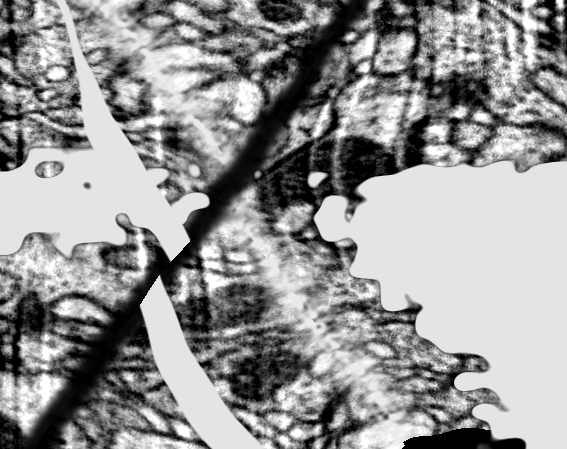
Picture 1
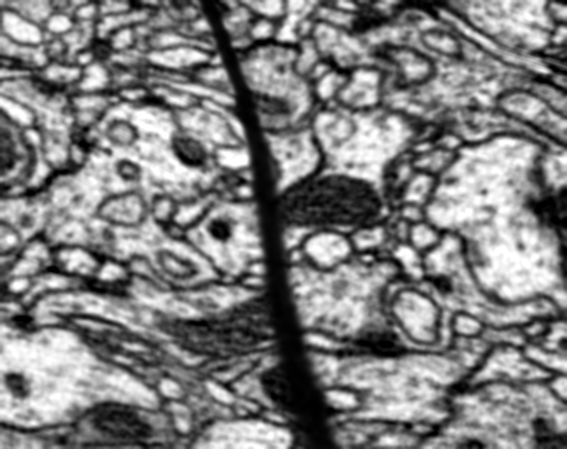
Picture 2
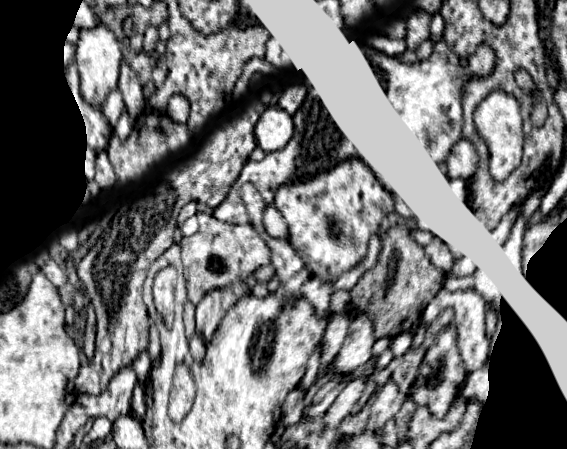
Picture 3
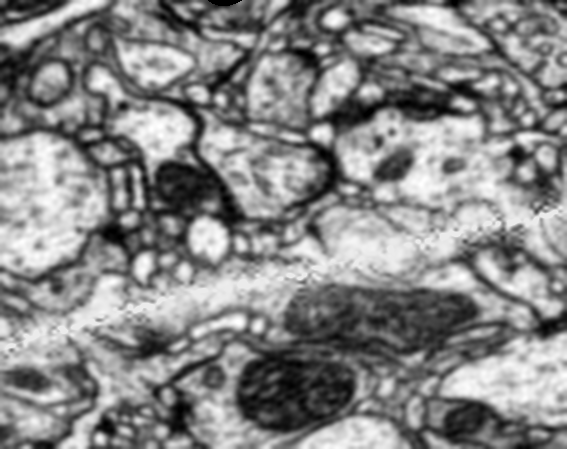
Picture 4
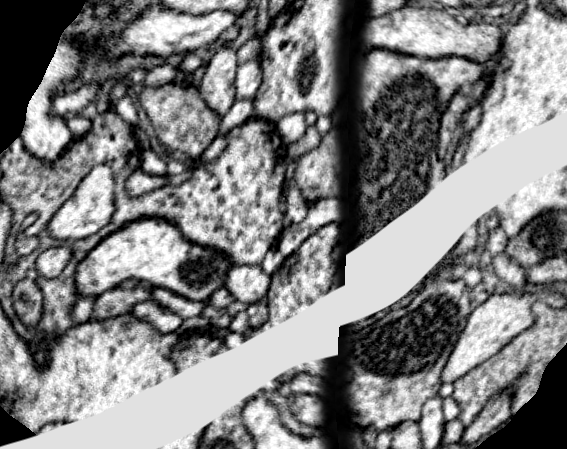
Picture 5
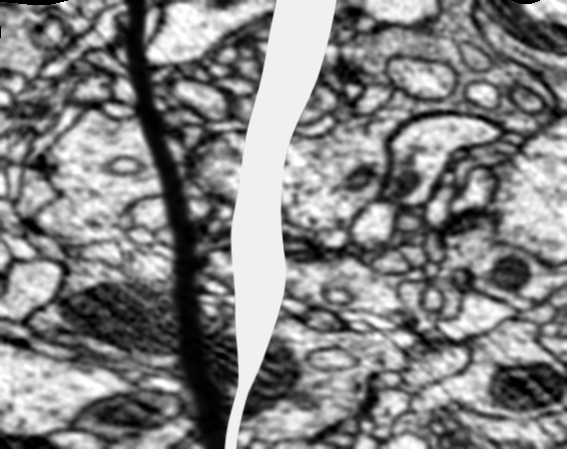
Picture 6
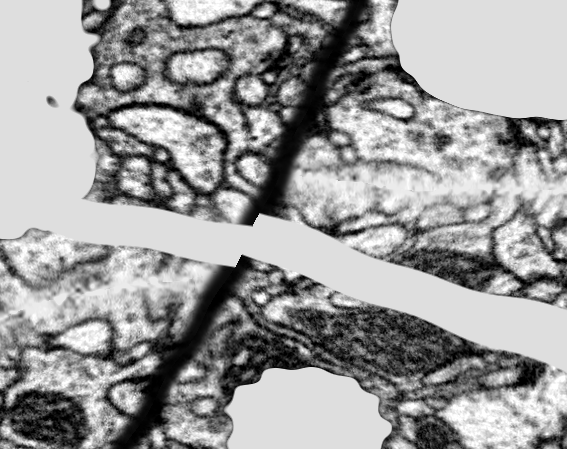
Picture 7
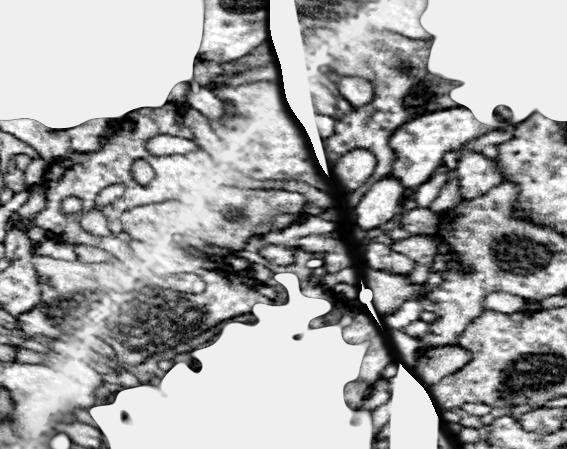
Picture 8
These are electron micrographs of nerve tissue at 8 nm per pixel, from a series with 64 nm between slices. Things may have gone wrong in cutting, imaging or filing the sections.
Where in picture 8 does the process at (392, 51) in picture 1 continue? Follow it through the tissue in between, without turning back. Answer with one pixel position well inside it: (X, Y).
(359, 92)

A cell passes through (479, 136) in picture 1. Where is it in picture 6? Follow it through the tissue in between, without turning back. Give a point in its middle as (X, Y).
(493, 154)

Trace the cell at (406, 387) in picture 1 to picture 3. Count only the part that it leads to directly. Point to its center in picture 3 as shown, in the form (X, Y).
(149, 39)

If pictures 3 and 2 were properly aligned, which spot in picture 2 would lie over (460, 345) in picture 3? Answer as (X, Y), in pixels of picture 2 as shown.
(236, 0)

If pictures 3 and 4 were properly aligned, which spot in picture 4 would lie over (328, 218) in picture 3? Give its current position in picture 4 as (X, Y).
(266, 171)

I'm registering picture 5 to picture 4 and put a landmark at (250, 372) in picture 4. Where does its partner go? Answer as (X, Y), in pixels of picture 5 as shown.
(360, 353)

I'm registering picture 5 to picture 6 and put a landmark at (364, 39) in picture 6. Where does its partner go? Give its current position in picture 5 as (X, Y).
(99, 130)

